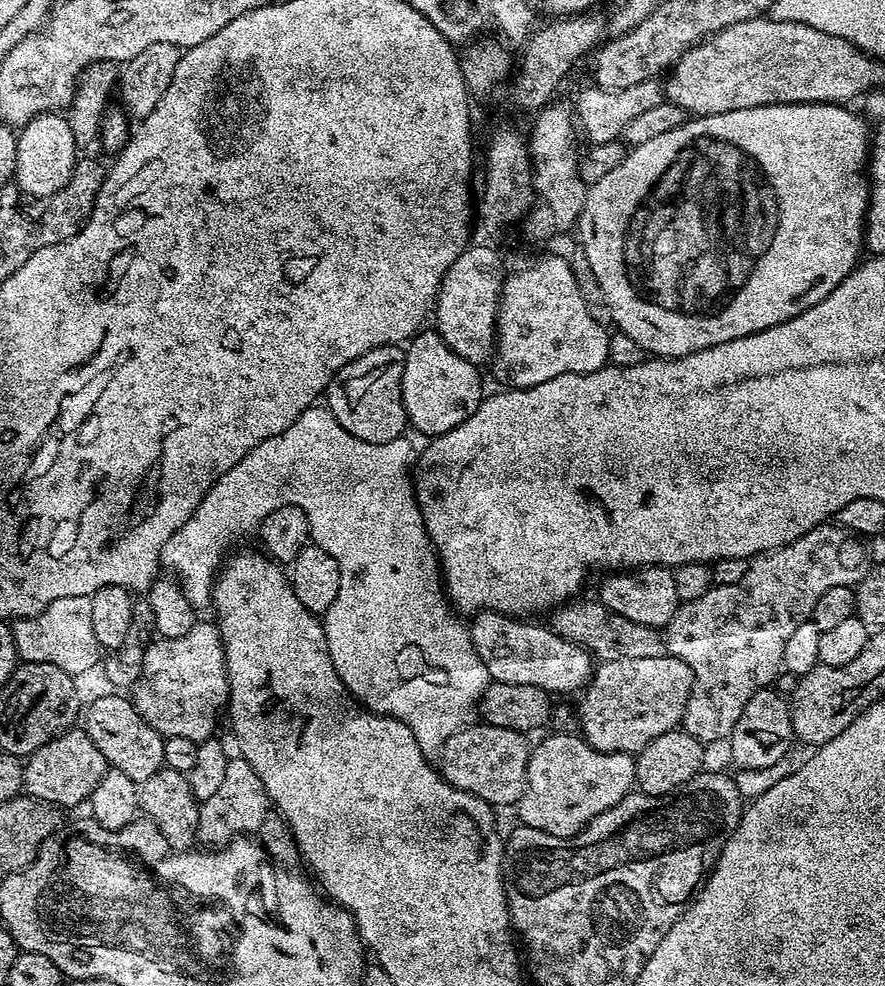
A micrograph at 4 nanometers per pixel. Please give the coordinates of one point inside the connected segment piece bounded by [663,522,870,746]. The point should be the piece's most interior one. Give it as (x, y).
(733, 638)

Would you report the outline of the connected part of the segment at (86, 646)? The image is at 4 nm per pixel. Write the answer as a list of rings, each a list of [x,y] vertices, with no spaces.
[[[67,596],[58,598],[46,606],[37,616],[20,618],[11,625],[16,655],[21,661],[50,662],[58,670],[66,670],[73,678],[79,672],[88,672],[97,667],[98,645],[94,638],[94,626],[90,623],[91,596]]]

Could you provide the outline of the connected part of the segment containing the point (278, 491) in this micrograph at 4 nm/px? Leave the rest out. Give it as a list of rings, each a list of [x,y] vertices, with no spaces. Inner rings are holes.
[[[313,406],[305,410],[290,427],[282,430],[282,434],[278,434],[274,438],[266,438],[266,442],[262,442],[258,446],[251,448],[239,462],[234,466],[230,466],[230,470],[226,470],[226,474],[222,474],[222,478],[218,478],[218,482],[214,482],[214,486],[204,495],[202,502],[194,510],[194,514],[190,514],[188,521],[170,537],[170,542],[166,542],[166,546],[162,546],[160,564],[163,567],[168,567],[173,572],[169,573],[174,577],[176,583],[184,589],[186,598],[190,598],[193,608],[203,610],[205,607],[207,609],[212,598],[212,585],[216,583],[216,577],[222,567],[222,557],[229,551],[227,548],[239,536],[246,535],[251,528],[252,531],[259,529],[260,522],[266,518],[266,514],[270,514],[275,510],[277,504],[298,505],[308,519],[308,531],[311,543],[316,544],[322,550],[326,550],[326,554],[330,554],[330,558],[334,558],[338,562],[338,570],[340,571],[338,598],[334,598],[330,610],[323,613],[322,616],[324,637],[328,639],[328,649],[330,650],[330,658],[334,662],[334,670],[338,670],[338,674],[349,692],[369,712],[378,712],[386,716],[393,716],[395,720],[402,721],[412,731],[414,738],[418,742],[418,746],[424,753],[436,754],[439,753],[440,747],[444,745],[446,738],[450,734],[454,734],[458,729],[465,727],[469,723],[470,717],[468,715],[471,712],[473,715],[477,711],[482,694],[488,689],[490,677],[486,666],[482,662],[482,658],[478,658],[478,654],[474,650],[469,625],[465,621],[463,624],[459,620],[461,617],[454,611],[446,595],[440,557],[436,547],[432,544],[432,539],[428,537],[428,531],[426,530],[424,519],[420,513],[420,507],[416,501],[413,472],[414,452],[412,456],[412,444],[408,441],[408,438],[391,440],[390,442],[382,442],[381,444],[362,442],[348,433],[336,421],[334,414],[328,411],[327,407]]]

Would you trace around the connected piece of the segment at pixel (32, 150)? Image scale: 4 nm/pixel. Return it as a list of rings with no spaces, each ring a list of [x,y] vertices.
[[[44,112],[40,116],[35,116],[30,123],[19,129],[16,138],[14,184],[17,186],[15,187],[21,193],[24,191],[28,196],[50,197],[70,182],[70,174],[74,174],[77,159],[78,149],[68,125],[67,115],[58,112]]]

